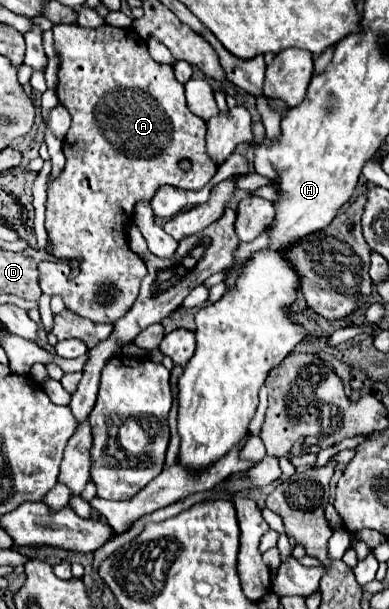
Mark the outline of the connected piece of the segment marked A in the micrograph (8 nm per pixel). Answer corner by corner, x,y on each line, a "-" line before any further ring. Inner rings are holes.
57,24
53,26
53,36
55,36
55,48
59,52
61,58
61,70
59,70
59,84
57,84
57,96
61,100
61,104
67,106
69,114
71,114
71,128
63,140
63,154
67,158
65,168
61,170
61,174
49,184
47,188
47,202
45,202
45,228
49,234
49,254
55,258
81,258
81,266
79,266
79,274
73,282
67,282
65,286
61,286
61,292
57,292
67,310
77,312
83,318
89,318
93,322
103,322
103,324
113,324
115,320
119,320
121,316
125,316
131,310
131,304
135,302
135,296
139,294
139,284
143,280
143,276
147,274
147,268
143,264
143,260
139,256
135,256
135,252
131,252
127,240
123,240
123,226
131,220
133,208
139,200
151,200
155,196
155,192
161,186
175,186
175,188
185,188
185,190
201,190
217,172
217,164
211,160
211,156
207,154
205,148
205,122
195,116
187,104
185,104
185,88
181,82
175,80
173,76
173,68
167,64
159,64
155,62
149,52
147,52
147,44
141,36
135,36
135,30
131,28
113,28
113,26
99,26
95,30
89,28
81,28
77,24
-
181,160
189,160
191,168
183,170
179,166

